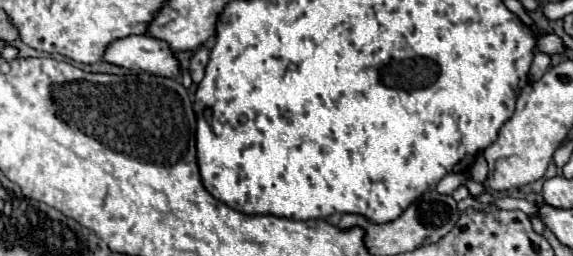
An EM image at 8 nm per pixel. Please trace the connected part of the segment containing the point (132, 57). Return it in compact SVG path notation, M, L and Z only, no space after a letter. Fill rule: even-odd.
M142 35L142 37L126 37L122 41L114 41L110 49L106 49L108 63L120 65L126 69L142 69L152 75L162 77L180 77L180 63L166 41Z

